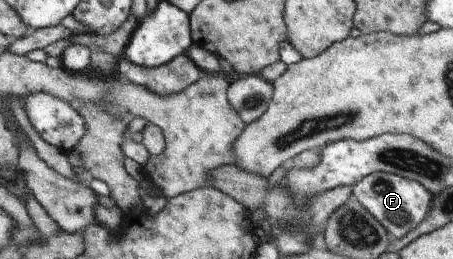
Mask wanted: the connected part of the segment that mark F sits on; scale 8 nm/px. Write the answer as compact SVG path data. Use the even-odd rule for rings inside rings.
M374 172L351 186L351 195L382 226L390 239L402 238L424 219L430 208L430 195L418 182L402 176Z

